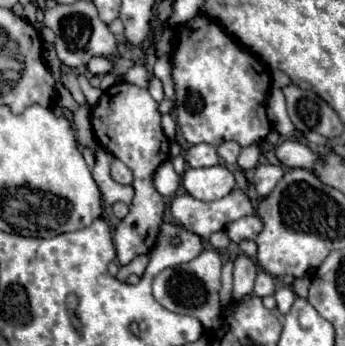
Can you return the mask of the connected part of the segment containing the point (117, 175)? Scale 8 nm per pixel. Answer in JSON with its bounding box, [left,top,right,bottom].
[110,158,132,184]

